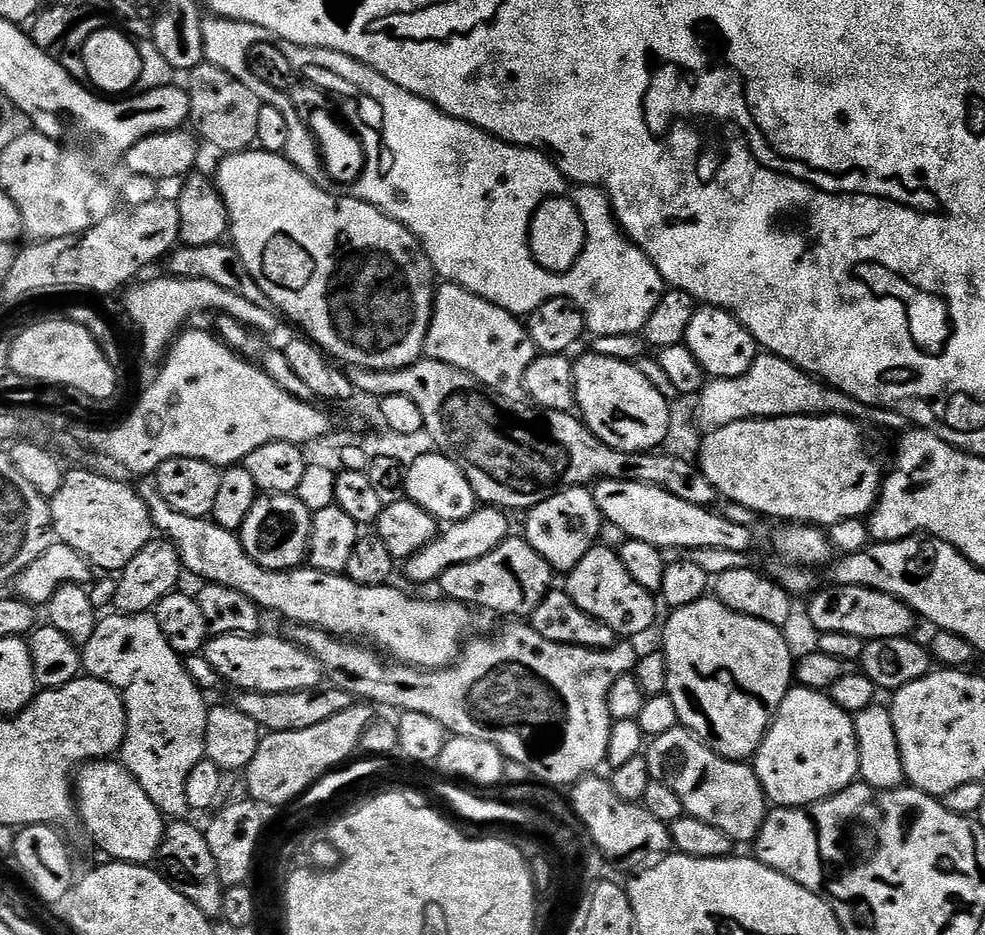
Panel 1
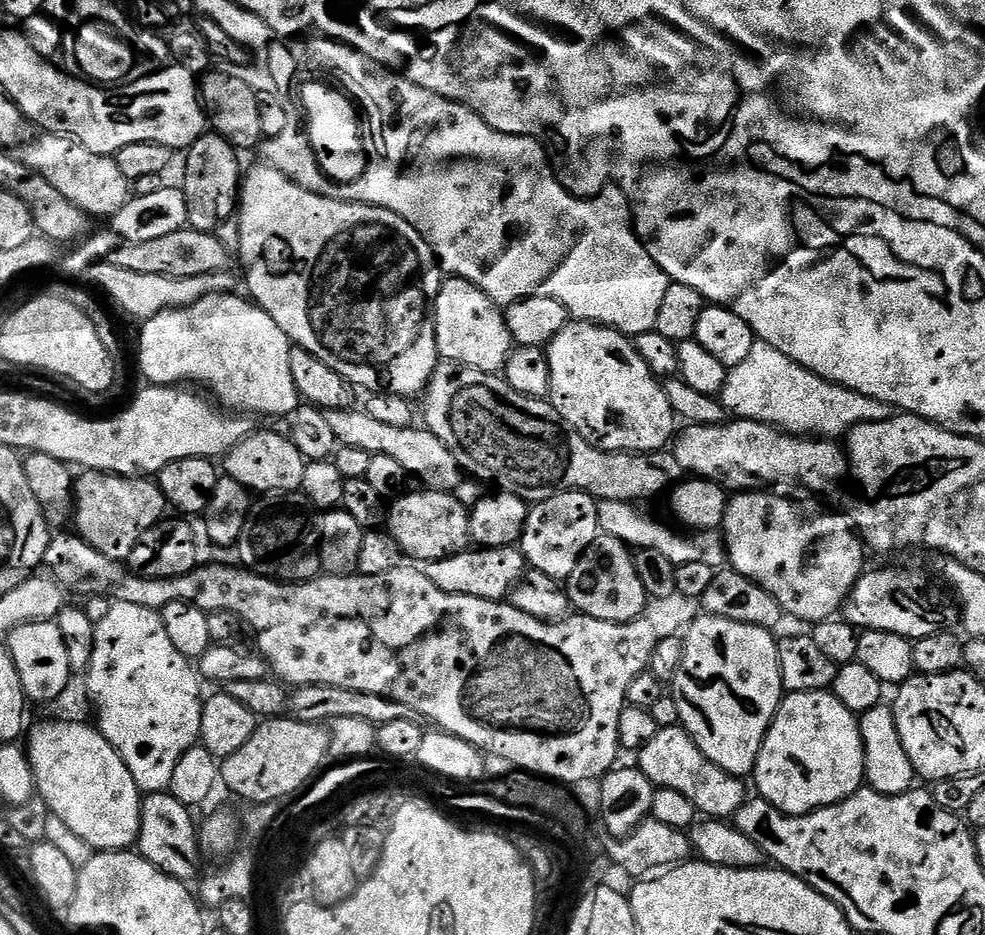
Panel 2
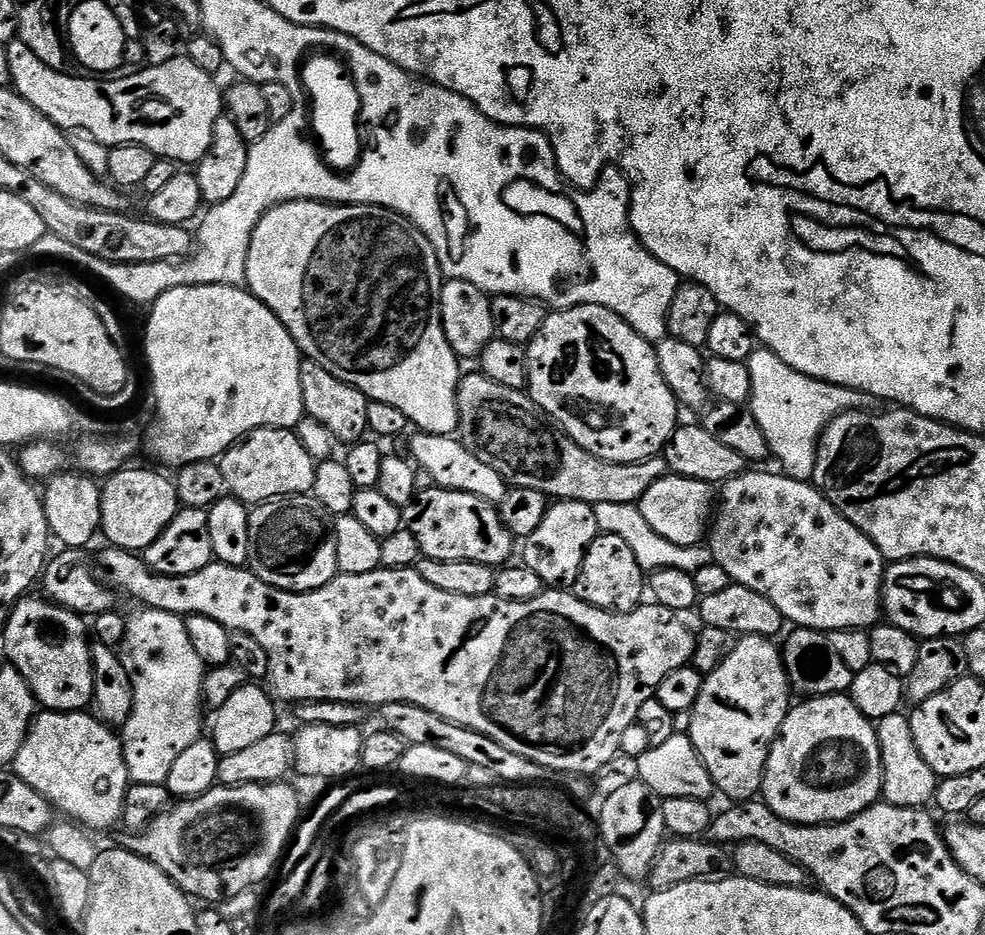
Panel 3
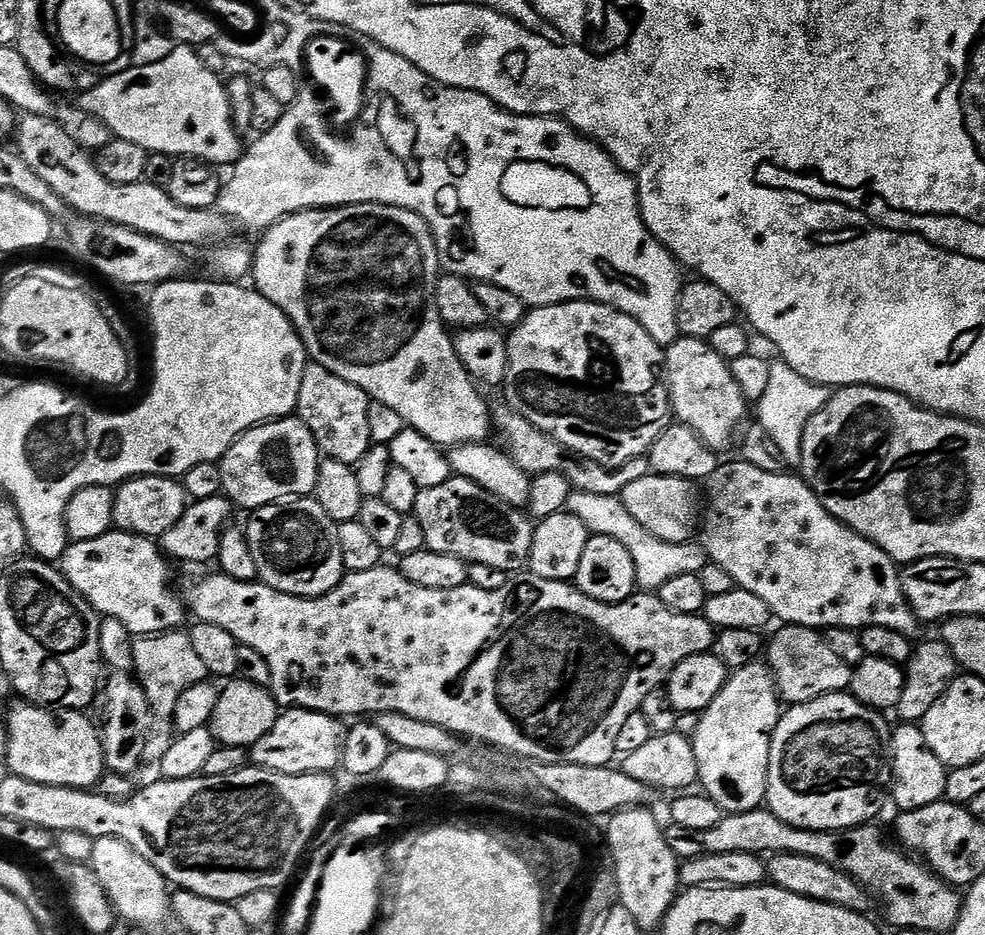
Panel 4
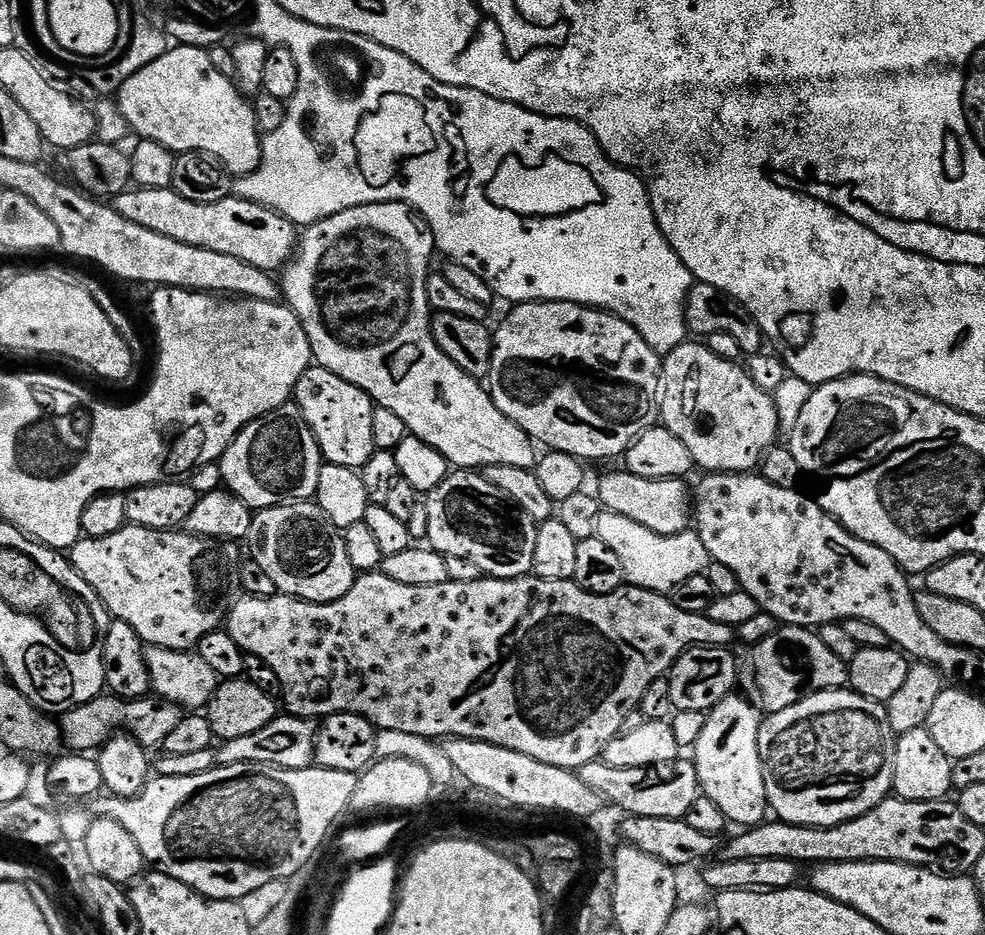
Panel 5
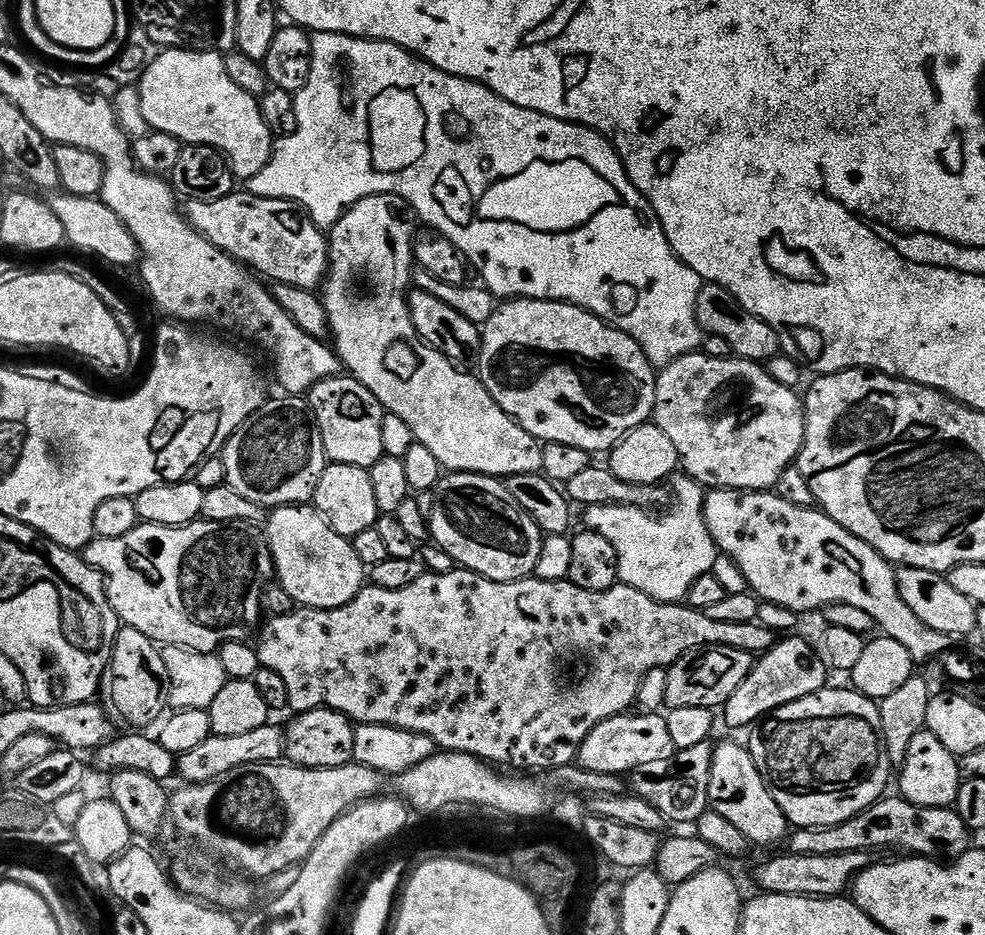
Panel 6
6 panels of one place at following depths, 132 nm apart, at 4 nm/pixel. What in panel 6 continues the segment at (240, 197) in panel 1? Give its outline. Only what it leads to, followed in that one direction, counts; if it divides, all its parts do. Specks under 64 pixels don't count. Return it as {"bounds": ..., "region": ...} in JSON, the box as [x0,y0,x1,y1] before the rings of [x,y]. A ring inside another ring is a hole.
{"bounds":[322,196,542,478],"region":[[[367,196],[359,200],[354,207],[347,209],[344,217],[332,225],[330,229],[330,235],[328,236],[328,275],[324,277],[322,299],[326,306],[328,321],[332,327],[331,339],[336,340],[334,351],[340,357],[341,365],[347,369],[355,380],[360,380],[362,386],[366,386],[370,390],[370,394],[374,394],[374,398],[378,398],[378,402],[384,408],[385,413],[402,418],[402,422],[406,422],[406,426],[410,426],[410,430],[416,435],[416,443],[426,446],[426,449],[434,454],[434,457],[440,463],[441,469],[447,470],[449,473],[476,472],[480,476],[494,476],[497,478],[539,473],[542,469],[541,441],[535,440],[529,432],[522,430],[522,426],[518,426],[516,420],[510,419],[502,410],[502,406],[498,406],[498,402],[494,402],[494,398],[490,398],[490,394],[475,375],[457,368],[442,354],[438,354],[438,350],[428,347],[424,343],[424,339],[417,334],[416,327],[412,324],[412,311],[408,308],[408,294],[413,287],[412,242],[414,231],[412,232],[410,225],[403,224],[396,217],[400,212],[399,207],[401,208],[401,205],[391,196]]]}

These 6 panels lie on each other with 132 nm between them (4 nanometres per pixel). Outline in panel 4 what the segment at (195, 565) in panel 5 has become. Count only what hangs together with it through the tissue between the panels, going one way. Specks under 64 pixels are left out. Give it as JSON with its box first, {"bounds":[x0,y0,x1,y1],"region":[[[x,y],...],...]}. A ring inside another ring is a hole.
{"bounds":[58,530,186,638],"region":[[[113,530],[102,534],[102,538],[90,538],[86,542],[69,543],[68,548],[62,554],[62,558],[58,562],[60,573],[66,578],[66,582],[70,582],[70,586],[74,586],[74,590],[78,590],[78,594],[82,594],[90,602],[90,606],[100,613],[101,617],[109,616],[110,618],[118,618],[118,622],[122,622],[122,626],[126,626],[126,630],[130,630],[133,637],[143,638],[146,636],[159,636],[162,632],[170,632],[181,627],[180,624],[186,617],[186,604],[183,599],[176,600],[176,592],[172,589],[172,576],[168,573],[170,567],[169,561],[166,559],[159,543],[155,539],[146,536],[136,536],[133,532],[122,532]]]}

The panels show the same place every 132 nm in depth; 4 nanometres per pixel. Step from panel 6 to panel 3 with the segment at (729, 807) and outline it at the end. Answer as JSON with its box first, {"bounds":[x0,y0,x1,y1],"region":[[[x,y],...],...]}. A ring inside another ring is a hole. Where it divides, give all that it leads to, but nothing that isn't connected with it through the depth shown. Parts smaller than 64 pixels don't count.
{"bounds":[686,636,790,801],"region":[[[741,636],[725,651],[716,669],[707,673],[699,685],[696,701],[687,713],[686,735],[692,740],[696,753],[702,758],[710,774],[715,791],[729,796],[729,801],[753,799],[763,789],[764,768],[768,765],[768,749],[780,734],[780,727],[788,717],[790,685],[784,673],[782,652],[767,636]]]}

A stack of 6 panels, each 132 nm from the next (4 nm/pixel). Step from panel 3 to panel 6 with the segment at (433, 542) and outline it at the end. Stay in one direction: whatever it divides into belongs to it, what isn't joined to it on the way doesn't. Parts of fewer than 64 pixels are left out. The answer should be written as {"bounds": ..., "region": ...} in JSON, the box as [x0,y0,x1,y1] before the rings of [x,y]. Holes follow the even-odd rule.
{"bounds":[430,472,545,584],"region":[[[454,472],[445,475],[434,489],[434,506],[430,513],[430,536],[437,548],[441,548],[461,569],[477,572],[494,582],[513,584],[515,580],[529,579],[538,566],[538,554],[542,551],[545,533],[514,502],[507,483],[494,476],[480,476],[476,472]]]}

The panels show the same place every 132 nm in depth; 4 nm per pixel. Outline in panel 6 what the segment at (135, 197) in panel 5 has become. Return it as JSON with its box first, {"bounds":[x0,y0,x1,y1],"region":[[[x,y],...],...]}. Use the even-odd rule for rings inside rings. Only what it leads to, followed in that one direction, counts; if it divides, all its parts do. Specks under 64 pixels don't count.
{"bounds":[186,190,328,290],"region":[[[237,190],[226,198],[218,198],[218,202],[189,200],[186,204],[186,215],[189,224],[197,228],[210,243],[276,284],[316,290],[323,285],[324,277],[328,275],[328,236],[292,200],[271,200],[247,190]]]}

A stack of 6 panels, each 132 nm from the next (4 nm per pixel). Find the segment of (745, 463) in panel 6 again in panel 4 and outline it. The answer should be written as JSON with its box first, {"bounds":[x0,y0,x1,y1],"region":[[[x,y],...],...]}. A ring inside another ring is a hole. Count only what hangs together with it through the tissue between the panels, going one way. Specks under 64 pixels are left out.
{"bounds":[662,336,746,450],"region":[[[680,336],[673,344],[667,345],[662,372],[666,377],[672,416],[694,430],[694,434],[698,434],[708,448],[721,450],[731,440],[733,443],[738,429],[745,423],[746,401],[740,387],[734,382],[729,361],[714,354],[707,340]]]}

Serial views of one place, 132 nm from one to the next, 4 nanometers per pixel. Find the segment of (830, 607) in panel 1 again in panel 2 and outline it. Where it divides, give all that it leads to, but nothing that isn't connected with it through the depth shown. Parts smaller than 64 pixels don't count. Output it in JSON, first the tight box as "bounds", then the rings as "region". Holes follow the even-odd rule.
{"bounds":[842,568,960,642],"region":[[[880,568],[877,572],[865,571],[858,578],[844,603],[842,619],[847,624],[853,624],[857,630],[882,630],[915,642],[930,634],[955,629],[960,624],[960,610],[943,583],[935,584],[930,577],[920,572]]]}

